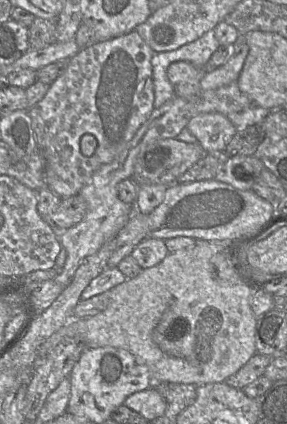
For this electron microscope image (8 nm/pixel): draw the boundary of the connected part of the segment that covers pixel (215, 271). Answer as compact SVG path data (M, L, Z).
M196 240L195 244L191 247L168 253L168 255L157 265L142 269L140 274L136 277L127 279L123 283L113 287L109 290L109 302L105 310L92 317L70 320L39 346L36 351L34 369L41 364L41 359L43 360L56 345L65 339L80 338L84 342L85 348L111 346L129 351L140 364L143 364L148 368L149 374L154 383L171 382L199 386L208 383L224 382L228 377L235 374L254 354L257 353L255 342L257 317L254 315L251 308L253 290L251 290L238 278L232 262L226 252L225 242L226 241Z

